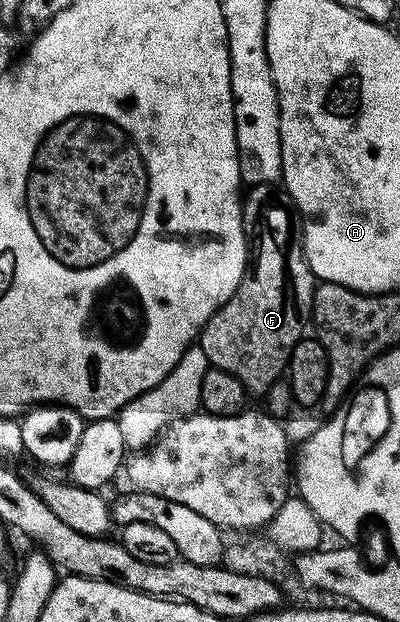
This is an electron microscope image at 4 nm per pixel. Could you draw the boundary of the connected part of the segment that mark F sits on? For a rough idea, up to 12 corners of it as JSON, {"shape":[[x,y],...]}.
{"shape":[[281,187],[242,202],[247,270],[202,327],[211,368],[265,394],[316,278]]}

